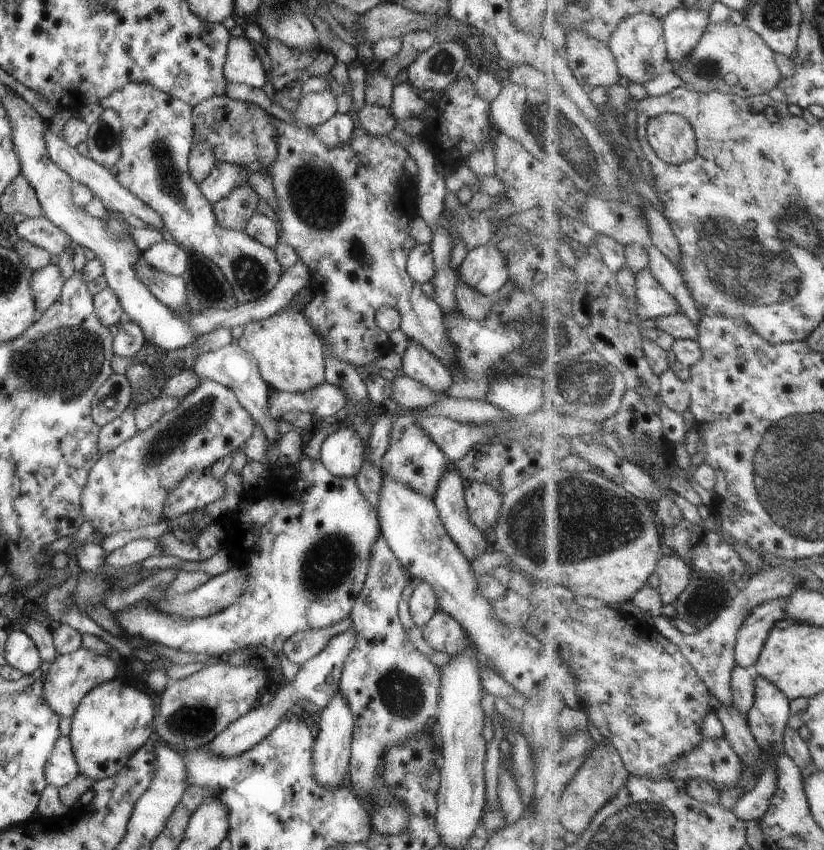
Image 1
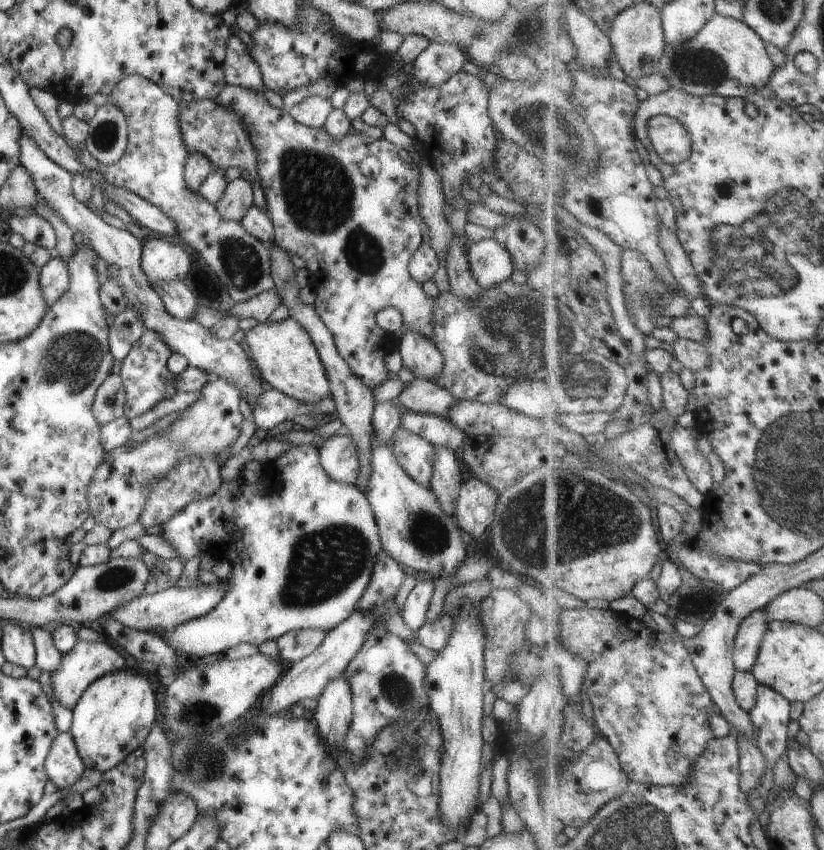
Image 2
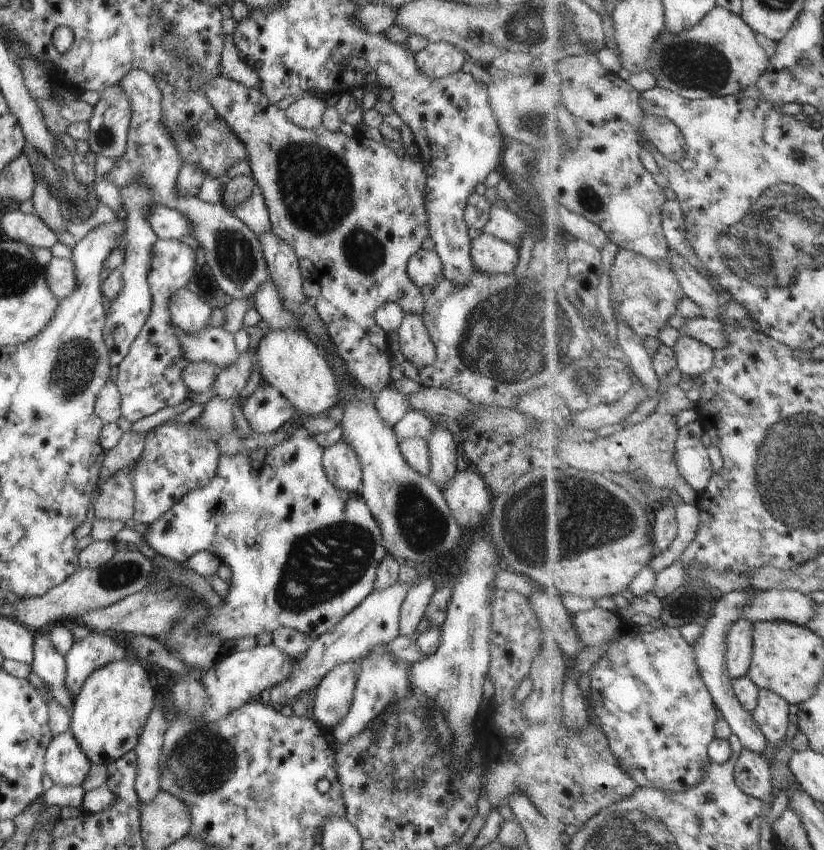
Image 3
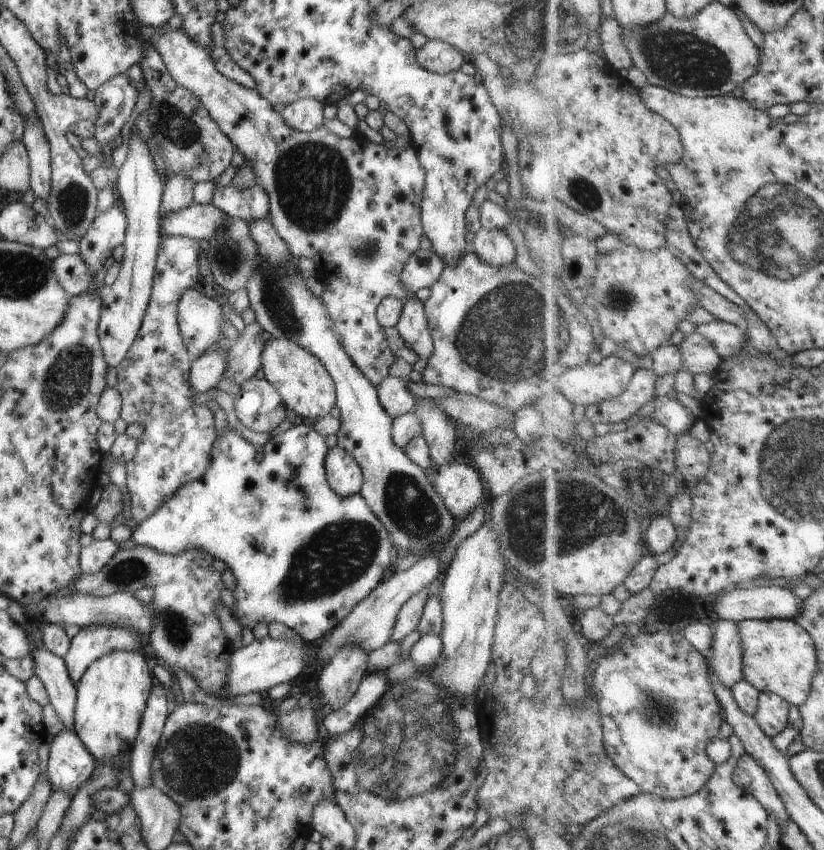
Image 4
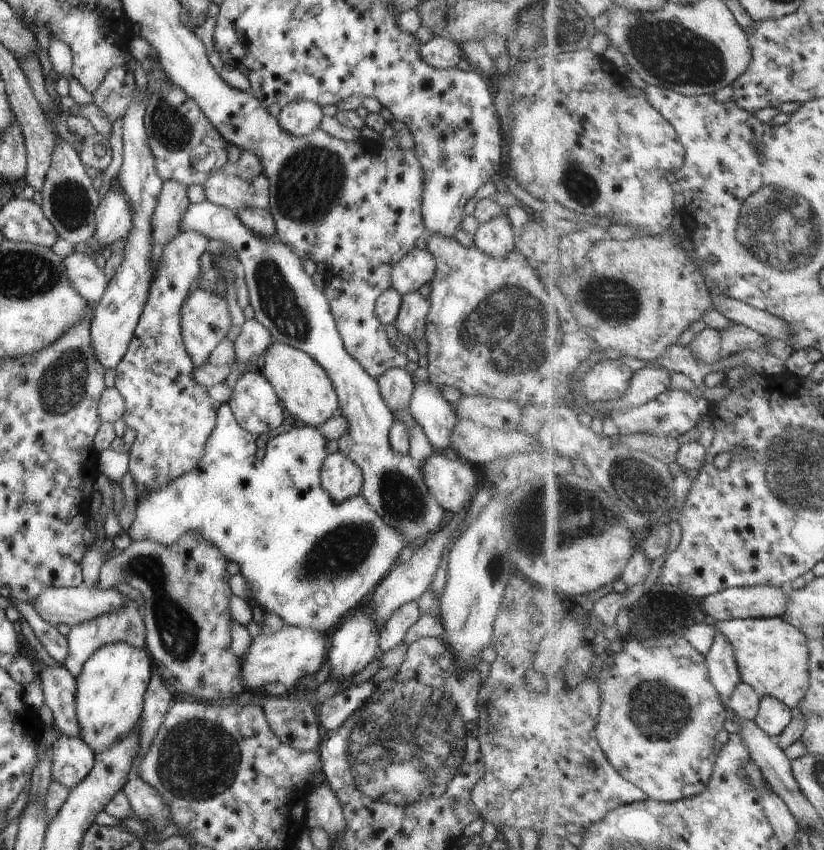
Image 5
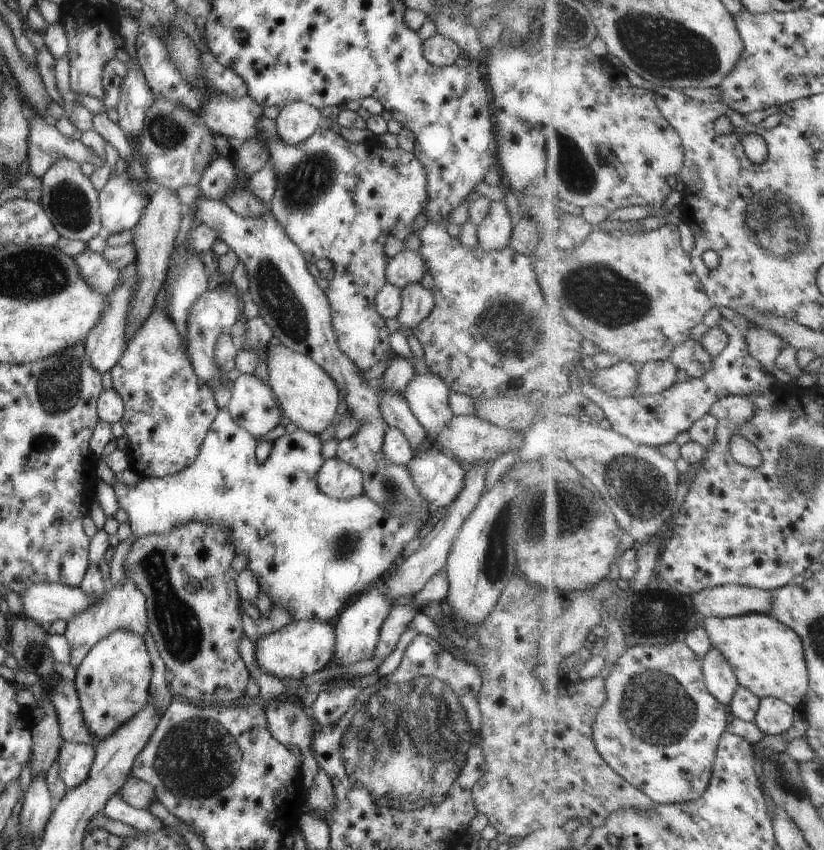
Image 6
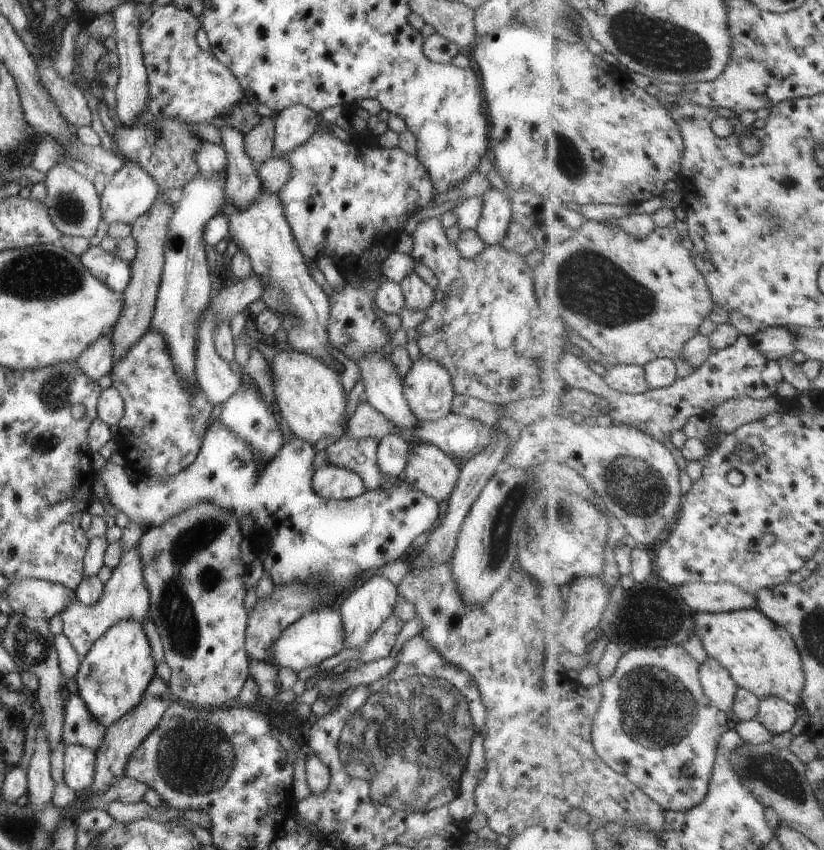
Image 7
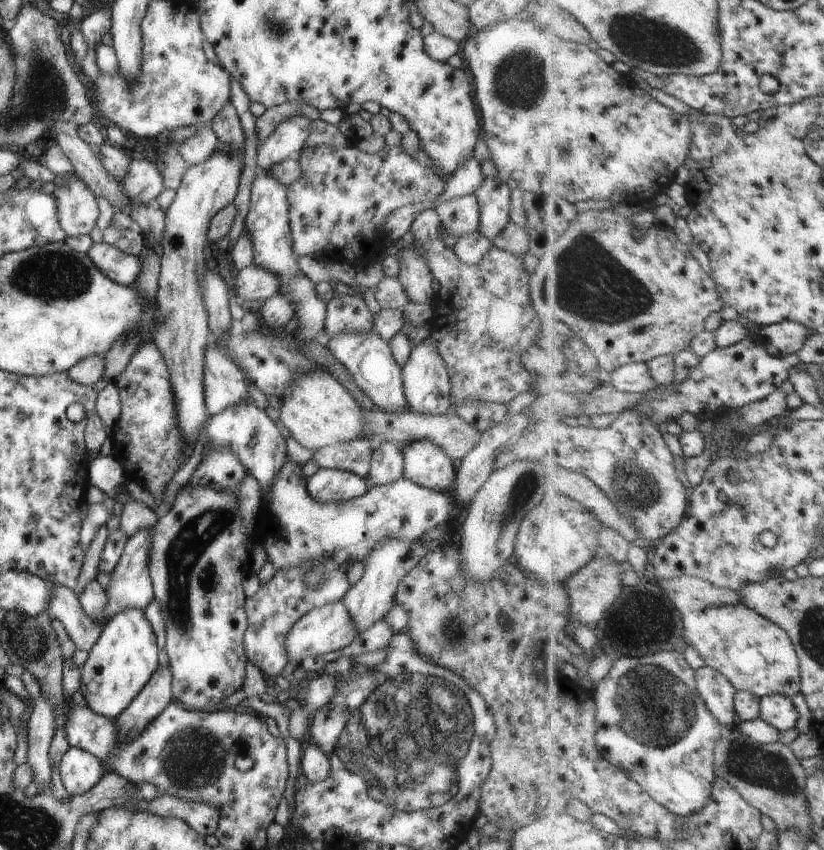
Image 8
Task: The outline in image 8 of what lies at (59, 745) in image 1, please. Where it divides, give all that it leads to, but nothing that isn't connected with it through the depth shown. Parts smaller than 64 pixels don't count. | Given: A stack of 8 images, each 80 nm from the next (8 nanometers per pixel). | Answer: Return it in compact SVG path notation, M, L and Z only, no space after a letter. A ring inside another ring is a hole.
M69 747L62 755L58 771L65 790L71 796L89 790L103 775L100 760L77 747Z

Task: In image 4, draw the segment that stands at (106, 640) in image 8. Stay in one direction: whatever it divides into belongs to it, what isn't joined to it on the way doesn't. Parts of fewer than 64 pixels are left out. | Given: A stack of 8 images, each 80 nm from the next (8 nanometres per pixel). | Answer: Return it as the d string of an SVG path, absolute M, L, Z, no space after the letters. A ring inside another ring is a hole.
M111 651L91 662L75 684L76 699L71 730L85 745L86 751L94 758L95 762L102 763L120 753L130 752L140 725L140 718L146 707L146 700L154 683L151 663L150 657L139 655L137 652Z

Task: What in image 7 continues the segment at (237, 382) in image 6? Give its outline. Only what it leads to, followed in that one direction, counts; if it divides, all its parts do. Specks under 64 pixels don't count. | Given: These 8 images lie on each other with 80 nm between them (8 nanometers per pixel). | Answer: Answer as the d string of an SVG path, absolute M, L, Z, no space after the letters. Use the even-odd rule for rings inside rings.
M241 381L240 387L233 391L231 396L227 397L218 415L220 423L226 429L237 433L244 441L249 443L252 450L252 459L255 464L257 456L261 456L264 464L269 462L269 459L272 459L277 450L281 448L285 437L279 430L279 423L275 421L275 408L270 410L269 405L271 404L265 402L263 398L256 386Z

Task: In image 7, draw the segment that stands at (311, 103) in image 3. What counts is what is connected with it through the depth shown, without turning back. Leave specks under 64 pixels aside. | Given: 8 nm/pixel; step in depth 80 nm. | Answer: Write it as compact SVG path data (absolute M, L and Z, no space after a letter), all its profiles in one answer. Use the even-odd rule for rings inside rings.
M294 104L278 111L274 122L272 158L282 158L283 153L299 146L315 132L319 114L302 104Z

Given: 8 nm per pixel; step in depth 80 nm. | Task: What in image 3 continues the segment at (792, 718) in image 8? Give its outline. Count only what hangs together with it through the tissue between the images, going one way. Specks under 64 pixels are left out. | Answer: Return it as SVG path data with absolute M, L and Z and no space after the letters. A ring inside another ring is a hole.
M760 689L757 708L752 712L755 722L773 750L784 742L789 728L789 703L775 691Z

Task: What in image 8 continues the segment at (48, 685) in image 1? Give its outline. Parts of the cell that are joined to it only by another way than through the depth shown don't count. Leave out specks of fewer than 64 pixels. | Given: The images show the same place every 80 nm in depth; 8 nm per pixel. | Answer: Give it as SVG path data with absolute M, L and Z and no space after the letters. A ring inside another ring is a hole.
M152 527L147 530L137 530L137 533L127 538L121 556L117 564L110 572L106 584L106 603L102 610L102 624L113 618L118 612L125 609L137 609L143 611L152 597L152 584L148 569L148 550L150 545L150 534ZM53 585L45 612L50 619L59 620L77 650L88 650L99 638L102 626L88 617L81 608L76 594L64 586Z

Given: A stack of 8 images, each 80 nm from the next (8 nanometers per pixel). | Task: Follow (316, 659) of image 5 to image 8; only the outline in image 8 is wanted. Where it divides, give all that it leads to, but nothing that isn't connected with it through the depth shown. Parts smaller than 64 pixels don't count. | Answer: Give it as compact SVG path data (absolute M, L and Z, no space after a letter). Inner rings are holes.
M342 600L307 611L290 626L283 641L284 653L287 660L299 664L304 658L324 655L331 651L347 646L356 635L353 621Z

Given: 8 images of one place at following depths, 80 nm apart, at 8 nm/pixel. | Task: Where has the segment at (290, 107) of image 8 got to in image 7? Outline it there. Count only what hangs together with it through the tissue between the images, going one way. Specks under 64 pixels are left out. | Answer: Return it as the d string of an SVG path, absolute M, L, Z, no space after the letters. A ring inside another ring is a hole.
M277 112L272 118L262 117L249 132L244 134L243 148L255 167L272 158L276 114Z

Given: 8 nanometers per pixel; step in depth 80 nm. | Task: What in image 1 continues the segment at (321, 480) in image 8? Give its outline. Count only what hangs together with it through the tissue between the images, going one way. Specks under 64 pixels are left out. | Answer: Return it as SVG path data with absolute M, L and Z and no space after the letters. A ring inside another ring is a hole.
M341 424L320 445L320 463L339 478L357 476L364 458L364 442L351 425Z

